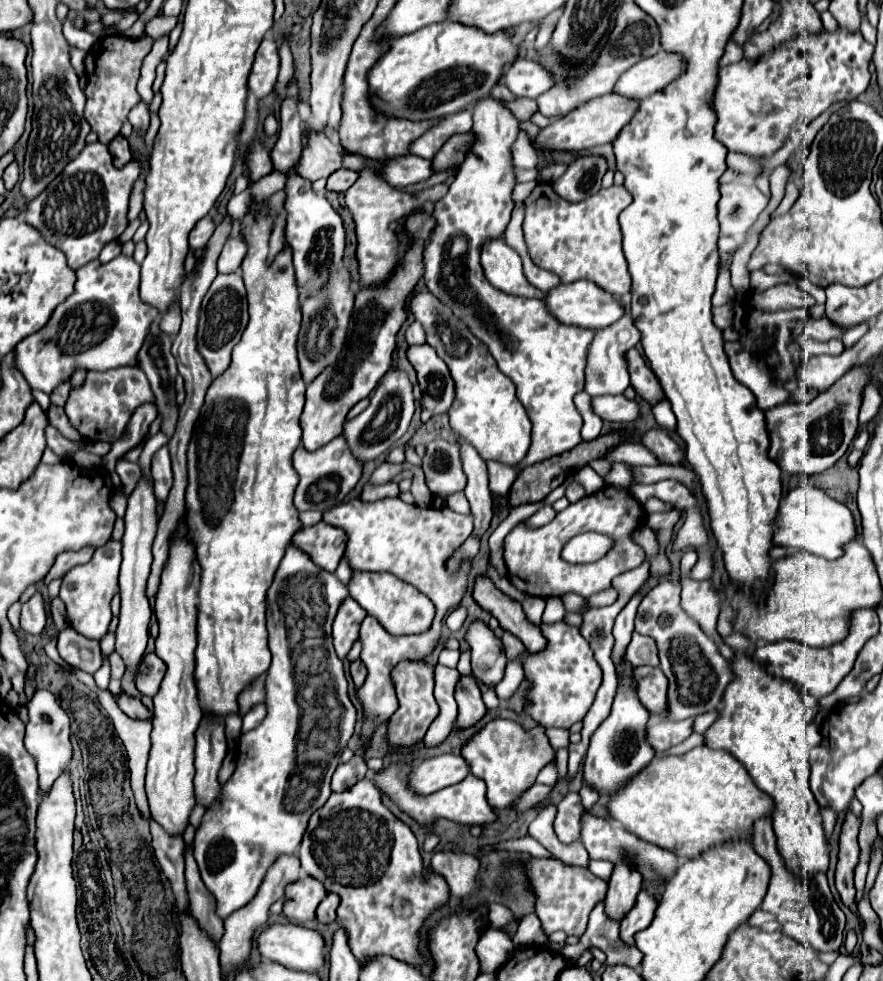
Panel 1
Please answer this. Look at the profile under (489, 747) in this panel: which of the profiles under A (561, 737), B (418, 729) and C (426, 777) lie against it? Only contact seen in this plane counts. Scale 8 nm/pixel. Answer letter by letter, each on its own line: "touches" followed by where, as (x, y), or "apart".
A: touches (548, 740)
B: apart
C: touches (466, 761)

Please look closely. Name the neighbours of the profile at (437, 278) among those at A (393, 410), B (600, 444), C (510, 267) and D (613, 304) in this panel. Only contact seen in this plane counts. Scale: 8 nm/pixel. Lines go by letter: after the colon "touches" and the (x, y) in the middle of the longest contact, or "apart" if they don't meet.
A: apart
B: touches (551, 457)
C: touches (492, 284)
D: touches (562, 321)

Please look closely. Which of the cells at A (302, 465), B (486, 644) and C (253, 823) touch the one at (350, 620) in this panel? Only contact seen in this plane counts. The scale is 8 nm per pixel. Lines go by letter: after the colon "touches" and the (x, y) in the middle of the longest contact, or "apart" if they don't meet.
A: apart
B: apart
C: touches (331, 629)

